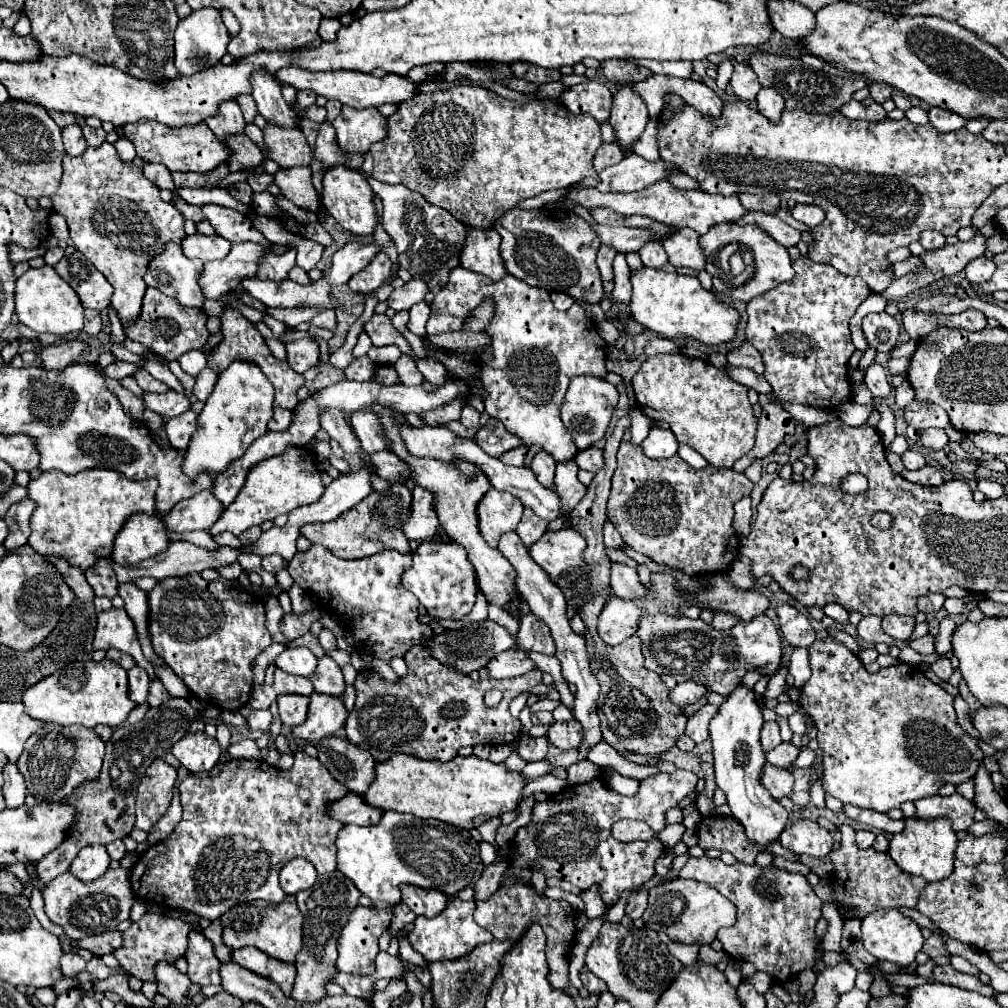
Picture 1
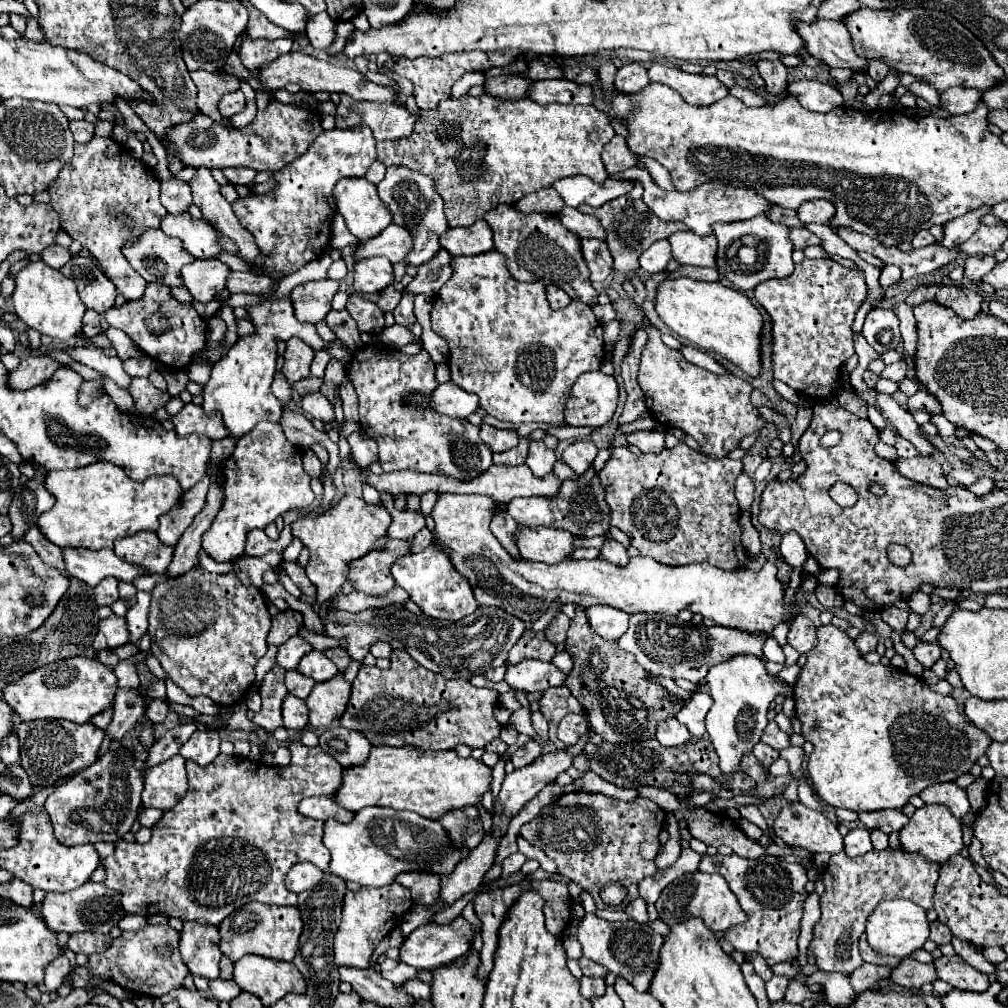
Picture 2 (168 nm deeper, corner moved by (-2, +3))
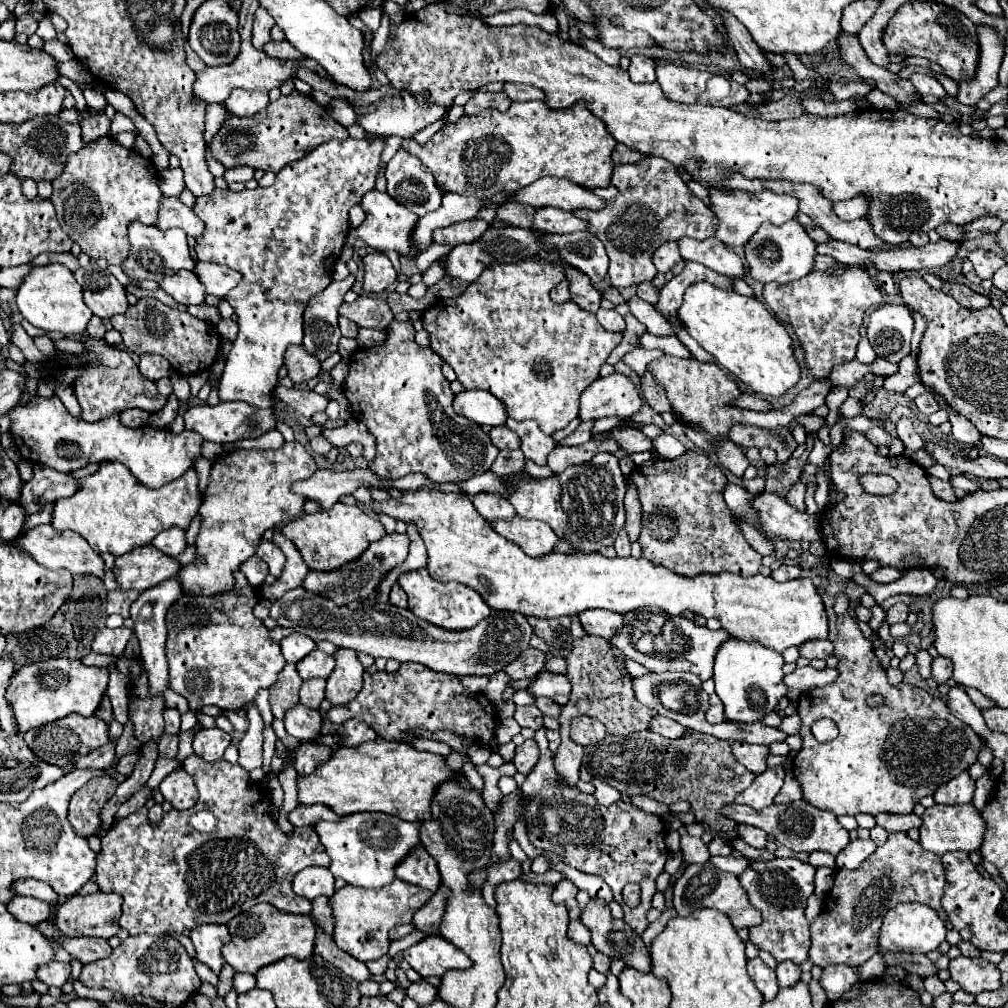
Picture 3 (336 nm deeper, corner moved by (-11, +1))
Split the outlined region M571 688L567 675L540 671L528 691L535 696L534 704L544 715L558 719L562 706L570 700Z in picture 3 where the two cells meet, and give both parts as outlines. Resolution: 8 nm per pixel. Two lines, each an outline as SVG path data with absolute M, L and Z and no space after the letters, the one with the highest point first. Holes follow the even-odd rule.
M540 671L528 691L535 697L547 697L558 706L565 706L570 700L571 684L567 675L553 674L548 671Z
M535 697L534 704L537 708L548 717L558 719L562 706L555 705L550 698L547 697Z

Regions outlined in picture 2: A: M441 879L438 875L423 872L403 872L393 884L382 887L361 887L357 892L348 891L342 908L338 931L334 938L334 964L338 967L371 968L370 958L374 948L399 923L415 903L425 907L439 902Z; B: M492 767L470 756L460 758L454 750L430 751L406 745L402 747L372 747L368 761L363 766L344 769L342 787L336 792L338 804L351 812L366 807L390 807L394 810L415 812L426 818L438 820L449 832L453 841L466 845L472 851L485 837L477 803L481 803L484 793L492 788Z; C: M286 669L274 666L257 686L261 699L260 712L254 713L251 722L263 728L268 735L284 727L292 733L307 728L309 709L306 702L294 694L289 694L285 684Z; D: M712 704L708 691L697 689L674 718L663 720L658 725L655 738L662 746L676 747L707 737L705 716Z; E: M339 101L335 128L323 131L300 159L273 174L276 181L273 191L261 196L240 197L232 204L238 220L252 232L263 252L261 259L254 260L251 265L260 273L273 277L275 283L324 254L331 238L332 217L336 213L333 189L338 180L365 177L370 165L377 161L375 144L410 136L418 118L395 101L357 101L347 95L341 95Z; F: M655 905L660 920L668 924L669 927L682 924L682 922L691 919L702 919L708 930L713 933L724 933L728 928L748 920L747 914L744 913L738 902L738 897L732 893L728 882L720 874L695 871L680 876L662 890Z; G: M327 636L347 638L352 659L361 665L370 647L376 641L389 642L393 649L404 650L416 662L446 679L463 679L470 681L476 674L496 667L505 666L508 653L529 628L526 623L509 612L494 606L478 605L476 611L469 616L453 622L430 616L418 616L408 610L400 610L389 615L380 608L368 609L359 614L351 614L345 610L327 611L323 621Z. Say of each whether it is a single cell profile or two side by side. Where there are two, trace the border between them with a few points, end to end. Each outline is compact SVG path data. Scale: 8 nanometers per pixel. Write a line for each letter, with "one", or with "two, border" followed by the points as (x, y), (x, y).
A: two, border (394, 881), (404, 886), (410, 892), (410, 897), (415, 902)
B: two, border (476, 807), (467, 806), (460, 810), (449, 811), (438, 820)
C: two, border (288, 693), (280, 708), (283, 726)
D: two, border (674, 717), (687, 729), (693, 738)
E: two, border (335, 128), (346, 129), (356, 124), (364, 124), (377, 141)
F: one
G: one

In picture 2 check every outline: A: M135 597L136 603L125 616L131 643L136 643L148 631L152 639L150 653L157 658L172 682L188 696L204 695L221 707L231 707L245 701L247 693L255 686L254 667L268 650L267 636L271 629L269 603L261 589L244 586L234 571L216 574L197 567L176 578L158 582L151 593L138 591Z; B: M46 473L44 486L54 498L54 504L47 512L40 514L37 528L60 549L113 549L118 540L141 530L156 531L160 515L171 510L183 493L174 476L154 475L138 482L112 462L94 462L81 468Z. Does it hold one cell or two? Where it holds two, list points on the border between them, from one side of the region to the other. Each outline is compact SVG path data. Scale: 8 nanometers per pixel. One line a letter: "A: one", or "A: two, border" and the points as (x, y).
A: two, border (151, 593), (146, 613), (146, 628), (148, 630)
B: one

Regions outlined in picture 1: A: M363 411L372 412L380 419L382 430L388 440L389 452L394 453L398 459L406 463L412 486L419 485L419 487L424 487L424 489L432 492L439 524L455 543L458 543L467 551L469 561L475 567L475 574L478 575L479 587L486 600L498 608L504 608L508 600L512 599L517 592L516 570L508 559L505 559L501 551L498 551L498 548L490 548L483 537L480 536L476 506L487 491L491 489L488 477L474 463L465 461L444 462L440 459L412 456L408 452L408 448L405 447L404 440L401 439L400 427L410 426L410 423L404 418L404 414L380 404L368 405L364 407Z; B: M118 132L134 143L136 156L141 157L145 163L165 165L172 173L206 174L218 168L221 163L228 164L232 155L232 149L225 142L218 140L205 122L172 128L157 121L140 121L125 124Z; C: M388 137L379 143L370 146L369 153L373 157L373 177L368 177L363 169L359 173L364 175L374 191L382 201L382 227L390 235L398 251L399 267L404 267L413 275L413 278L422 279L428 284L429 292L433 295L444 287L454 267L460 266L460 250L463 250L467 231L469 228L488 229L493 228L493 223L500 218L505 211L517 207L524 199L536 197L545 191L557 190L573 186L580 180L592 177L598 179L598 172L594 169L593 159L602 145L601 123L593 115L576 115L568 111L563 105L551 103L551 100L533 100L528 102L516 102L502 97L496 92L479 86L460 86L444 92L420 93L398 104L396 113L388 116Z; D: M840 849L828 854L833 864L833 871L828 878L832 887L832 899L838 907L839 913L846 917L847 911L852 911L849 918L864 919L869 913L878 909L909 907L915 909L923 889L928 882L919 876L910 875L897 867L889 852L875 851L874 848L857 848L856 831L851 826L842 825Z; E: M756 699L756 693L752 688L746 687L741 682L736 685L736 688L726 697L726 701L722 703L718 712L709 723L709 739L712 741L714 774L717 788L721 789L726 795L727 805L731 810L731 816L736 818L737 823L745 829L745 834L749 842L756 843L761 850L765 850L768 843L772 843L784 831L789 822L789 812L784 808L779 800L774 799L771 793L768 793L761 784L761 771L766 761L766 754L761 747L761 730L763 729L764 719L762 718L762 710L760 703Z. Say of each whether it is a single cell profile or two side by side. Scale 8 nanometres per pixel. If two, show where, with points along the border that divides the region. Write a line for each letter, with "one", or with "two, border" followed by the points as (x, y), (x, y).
A: one
B: one
C: two, border (372, 177), (390, 184), (403, 184), (415, 190), (435, 206), (447, 210), (468, 228)
D: one
E: one

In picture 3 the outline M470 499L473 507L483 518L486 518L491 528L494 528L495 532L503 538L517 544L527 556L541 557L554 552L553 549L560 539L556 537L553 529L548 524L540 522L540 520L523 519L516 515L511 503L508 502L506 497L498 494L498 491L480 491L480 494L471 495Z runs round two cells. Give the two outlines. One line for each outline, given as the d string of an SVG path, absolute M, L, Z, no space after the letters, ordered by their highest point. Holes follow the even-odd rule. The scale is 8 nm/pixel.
M480 491L480 494L471 495L473 507L477 512L489 519L507 519L516 516L515 509L506 497L498 494L498 491Z
M514 518L486 520L491 528L503 538L517 544L530 557L541 557L552 554L557 542L553 529L540 520Z

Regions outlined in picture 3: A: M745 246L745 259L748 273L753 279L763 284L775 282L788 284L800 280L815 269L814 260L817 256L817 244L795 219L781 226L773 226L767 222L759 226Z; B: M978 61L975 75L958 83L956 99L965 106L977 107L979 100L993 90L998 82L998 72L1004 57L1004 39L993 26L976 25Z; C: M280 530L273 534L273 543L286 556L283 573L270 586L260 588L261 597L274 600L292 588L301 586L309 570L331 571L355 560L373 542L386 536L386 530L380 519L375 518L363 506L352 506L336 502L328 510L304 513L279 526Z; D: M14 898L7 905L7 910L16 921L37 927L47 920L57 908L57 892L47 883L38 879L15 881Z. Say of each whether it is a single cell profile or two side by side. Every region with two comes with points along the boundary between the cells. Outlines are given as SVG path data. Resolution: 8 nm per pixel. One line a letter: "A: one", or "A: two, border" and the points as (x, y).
A: one
B: one
C: two, border (279, 531), (298, 551), (302, 560), (310, 569)
D: two, border (15, 894), (37, 897), (46, 901), (54, 908)

